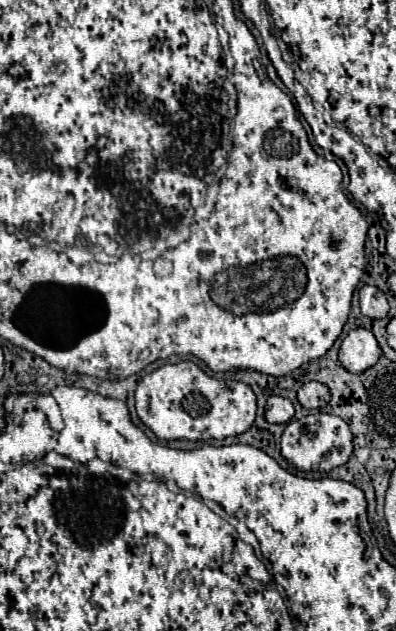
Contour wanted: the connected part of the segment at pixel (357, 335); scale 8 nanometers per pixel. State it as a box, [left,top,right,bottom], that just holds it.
[338,328,380,372]

